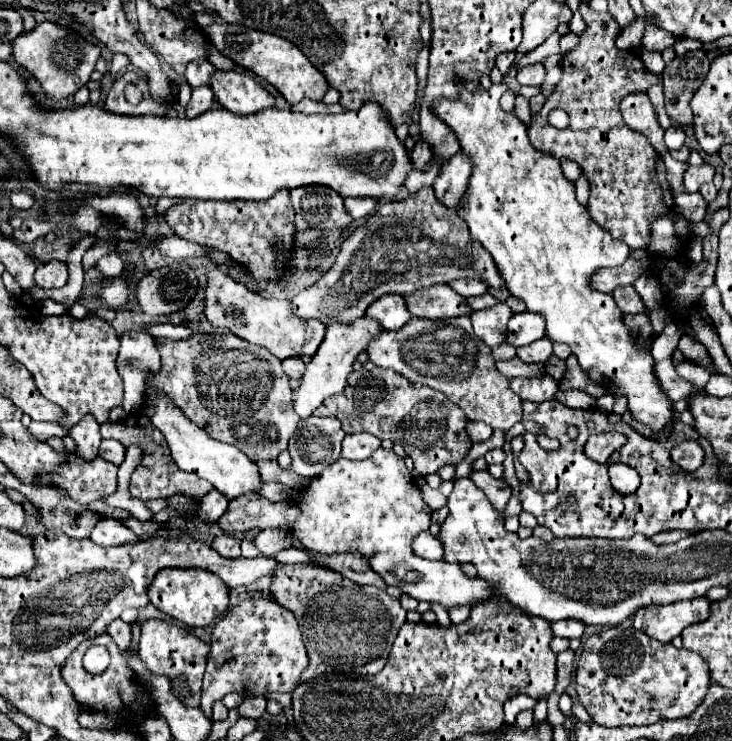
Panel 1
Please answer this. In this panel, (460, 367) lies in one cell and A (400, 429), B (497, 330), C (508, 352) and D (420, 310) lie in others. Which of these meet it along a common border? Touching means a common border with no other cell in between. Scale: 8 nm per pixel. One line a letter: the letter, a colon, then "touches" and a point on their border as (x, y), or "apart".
A: touches (427, 386)
B: touches (475, 333)
C: touches (492, 354)
D: touches (439, 319)

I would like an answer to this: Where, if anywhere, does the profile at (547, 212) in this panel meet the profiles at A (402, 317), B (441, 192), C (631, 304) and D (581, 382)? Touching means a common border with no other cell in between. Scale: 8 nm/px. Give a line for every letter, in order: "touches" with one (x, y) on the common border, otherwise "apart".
A: apart
B: touches (469, 177)
C: touches (615, 303)
D: touches (585, 370)

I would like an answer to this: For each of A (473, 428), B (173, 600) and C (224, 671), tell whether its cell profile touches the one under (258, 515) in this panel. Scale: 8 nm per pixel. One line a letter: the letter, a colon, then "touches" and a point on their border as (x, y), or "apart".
A: apart
B: apart
C: apart

